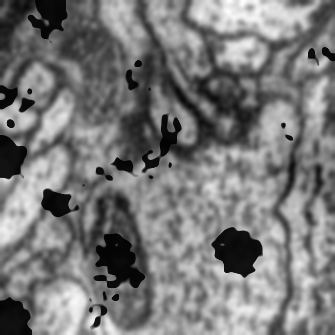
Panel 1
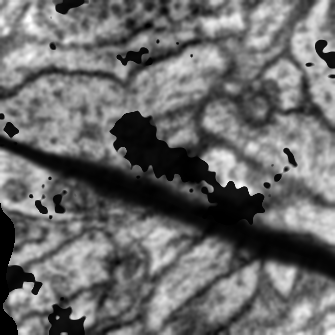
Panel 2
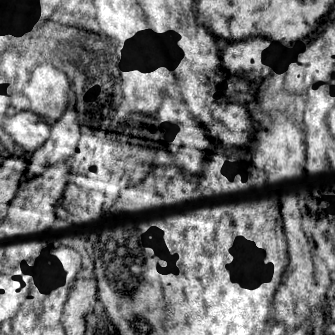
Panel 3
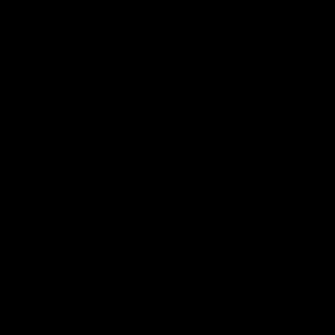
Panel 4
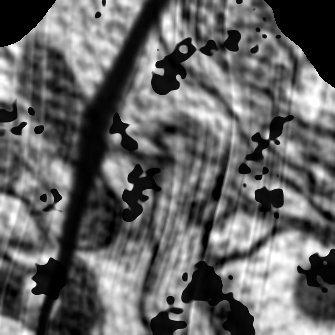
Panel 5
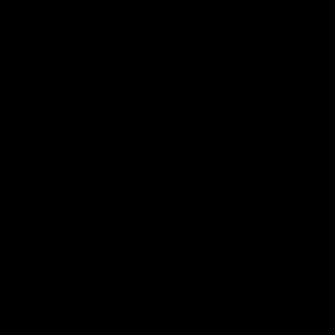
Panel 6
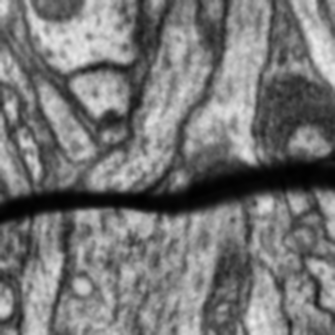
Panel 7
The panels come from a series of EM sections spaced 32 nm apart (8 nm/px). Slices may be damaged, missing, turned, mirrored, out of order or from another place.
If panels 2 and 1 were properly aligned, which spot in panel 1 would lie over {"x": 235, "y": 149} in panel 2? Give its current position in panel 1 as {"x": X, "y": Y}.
{"x": 193, "y": 112}

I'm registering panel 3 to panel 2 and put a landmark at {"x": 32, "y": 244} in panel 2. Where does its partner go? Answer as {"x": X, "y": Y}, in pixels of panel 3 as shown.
{"x": 79, "y": 323}

